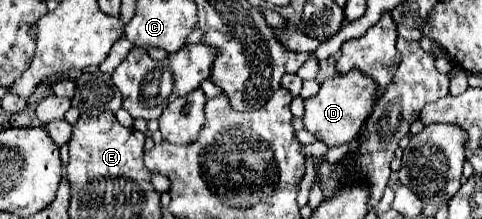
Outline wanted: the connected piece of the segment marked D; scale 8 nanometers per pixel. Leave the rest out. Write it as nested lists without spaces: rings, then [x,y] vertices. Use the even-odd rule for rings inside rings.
[[[349,71],[347,75],[335,75],[321,83],[317,95],[305,99],[303,125],[317,141],[323,141],[327,147],[339,147],[355,141],[361,133],[361,125],[369,117],[375,103],[377,85],[359,71]]]

